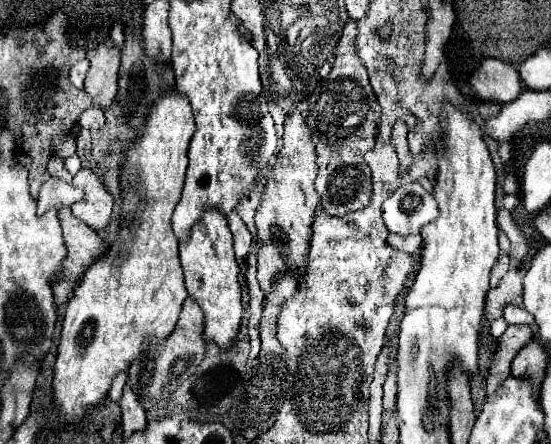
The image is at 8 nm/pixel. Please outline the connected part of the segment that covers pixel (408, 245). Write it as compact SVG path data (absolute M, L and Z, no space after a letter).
M394 233L388 235L388 245L406 253L416 253L420 249L420 243L422 243L420 235L394 235Z

